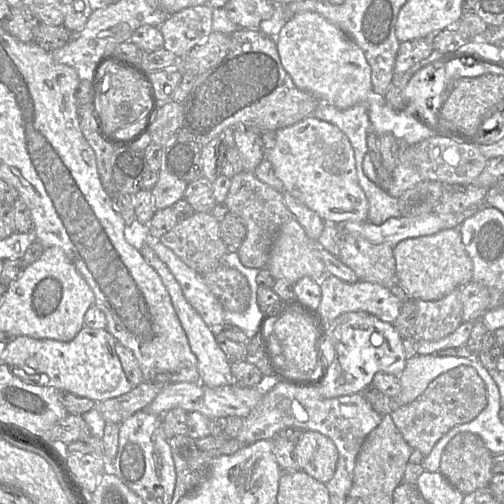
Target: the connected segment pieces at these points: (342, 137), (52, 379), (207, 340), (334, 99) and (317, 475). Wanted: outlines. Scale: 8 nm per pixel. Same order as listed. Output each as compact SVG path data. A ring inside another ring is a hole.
M310 115L276 132L275 146L265 152L265 157L271 162L286 191L315 211L325 222L367 220L368 200L358 182L354 150L348 137L338 127Z
M86 326L69 342L16 336L6 343L2 363L6 363L10 368L24 369L31 381L47 378L47 385L63 393L72 393L100 402L125 394L133 388L116 354L116 342L106 329ZM34 373L37 374L30 375Z
M145 244L139 250L139 252L145 261L158 273L163 285L168 291L168 294L170 294L172 304L186 333L191 350L197 358L200 382L209 387L220 387L234 384L235 382L230 367L231 364L228 362L225 353L216 341L216 329L210 327L202 319L200 314L190 305L182 292L180 284L171 271L167 268L167 266L157 257L151 246Z
M300 12L293 15L275 38L280 61L297 88L318 98L323 104L338 109L348 109L365 103L373 94L371 68L362 49L341 29L316 12Z
M303 431L295 444L295 452L301 470L323 484L332 479L338 450L330 438L317 431Z

